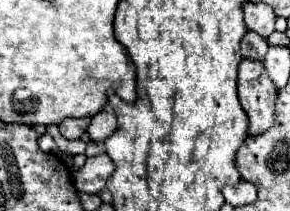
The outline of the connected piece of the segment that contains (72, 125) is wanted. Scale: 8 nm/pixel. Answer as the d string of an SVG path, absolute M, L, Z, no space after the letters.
M83 117L83 119L63 119L57 127L65 139L79 139L85 133L87 125L89 125L89 119Z

